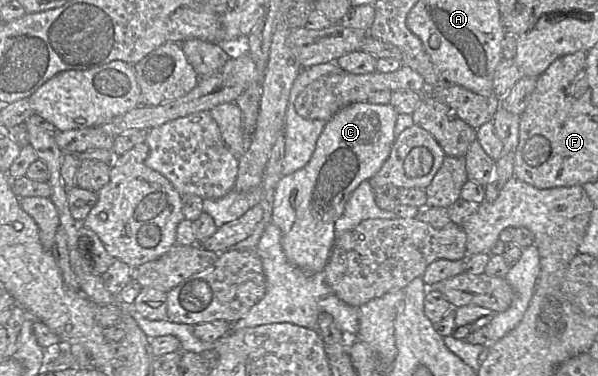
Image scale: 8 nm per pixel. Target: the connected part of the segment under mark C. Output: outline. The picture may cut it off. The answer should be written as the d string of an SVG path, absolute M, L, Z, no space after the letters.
M368 102L354 103L339 110L324 126L320 136L317 139L315 150L308 161L308 163L301 169L295 171L292 174L281 176L276 187L273 196L273 208L271 214L271 222L276 225L281 231L281 247L287 261L308 274L320 273L324 270L329 257L331 255L333 246L335 244L335 222L342 215L346 202L348 201L351 193L359 186L363 181L370 180L383 166L385 161L390 155L392 145L395 141L394 127L397 120L397 112L392 105L389 104L371 104Z

